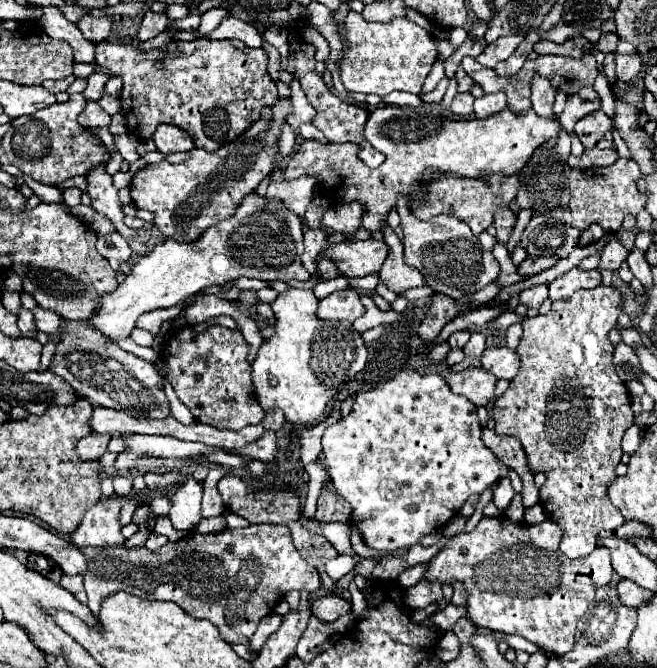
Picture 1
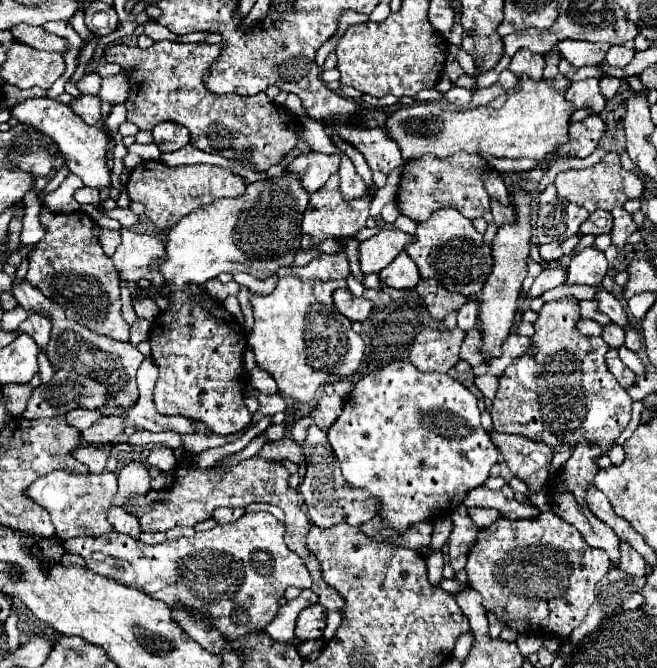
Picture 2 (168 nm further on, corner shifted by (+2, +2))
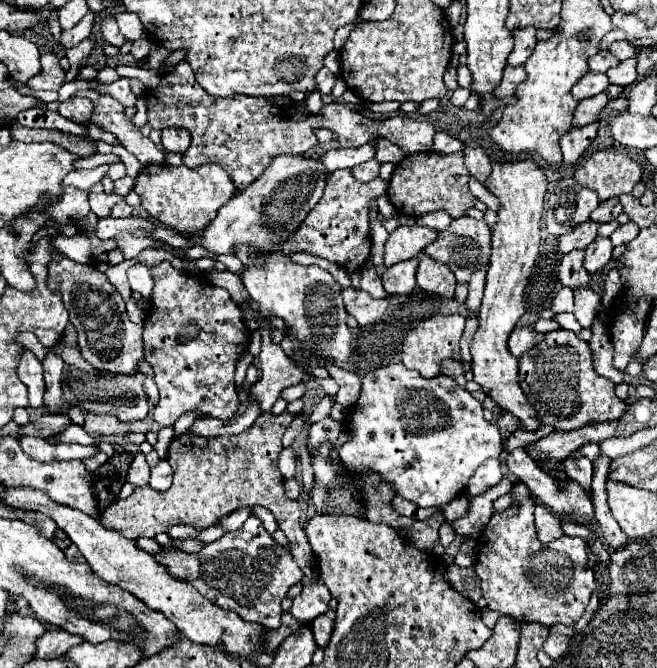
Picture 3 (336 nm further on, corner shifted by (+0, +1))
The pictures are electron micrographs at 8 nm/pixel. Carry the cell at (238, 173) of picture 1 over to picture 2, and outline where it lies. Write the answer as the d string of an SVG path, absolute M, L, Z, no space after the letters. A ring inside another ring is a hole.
M142 161L132 169L126 191L130 201L138 201L146 207L146 217L158 229L170 230L182 219L196 209L202 209L214 203L220 197L238 197L246 191L242 175L218 165L178 165L168 167L162 161Z

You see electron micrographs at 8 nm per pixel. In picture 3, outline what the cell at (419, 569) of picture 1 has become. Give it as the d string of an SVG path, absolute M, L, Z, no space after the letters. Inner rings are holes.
M504 476L496 486L488 488L484 494L470 498L470 508L468 514L464 514L462 518L458 518L452 526L456 530L456 534L478 540L482 530L486 528L490 516L492 516L492 504L498 496L508 494L512 490L512 482Z

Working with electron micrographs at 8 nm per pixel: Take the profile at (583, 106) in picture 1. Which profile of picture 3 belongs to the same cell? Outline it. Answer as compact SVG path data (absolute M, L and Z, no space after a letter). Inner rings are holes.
M586 72L586 74L578 80L578 84L572 88L572 94L574 94L576 100L592 98L592 96L604 92L608 84L610 84L610 82L608 82L608 76L606 76L606 74L594 74L594 72L590 74L590 72Z

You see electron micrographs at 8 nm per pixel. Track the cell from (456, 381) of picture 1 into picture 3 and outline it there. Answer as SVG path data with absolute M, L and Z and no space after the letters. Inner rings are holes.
M444 360L444 364L442 364L442 374L444 374L444 376L450 376L452 380L456 380L456 384L460 384L460 388L466 386L464 370L462 370L460 362L456 362L456 360Z

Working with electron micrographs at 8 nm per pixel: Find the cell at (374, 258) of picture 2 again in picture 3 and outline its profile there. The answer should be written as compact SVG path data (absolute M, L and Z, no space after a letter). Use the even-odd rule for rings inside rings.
M400 226L394 230L386 242L384 266L392 266L404 260L410 260L422 252L424 246L436 240L438 232L424 226Z

